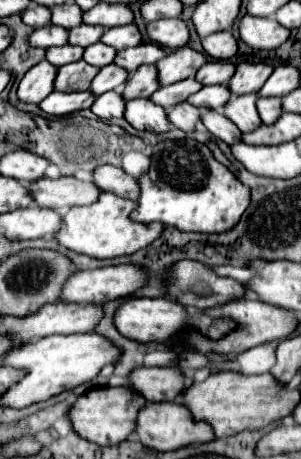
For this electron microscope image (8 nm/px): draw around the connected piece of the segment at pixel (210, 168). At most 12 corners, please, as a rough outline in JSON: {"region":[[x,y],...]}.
{"region":[[192,137],[158,143],[132,219],[224,233],[250,189]]}

